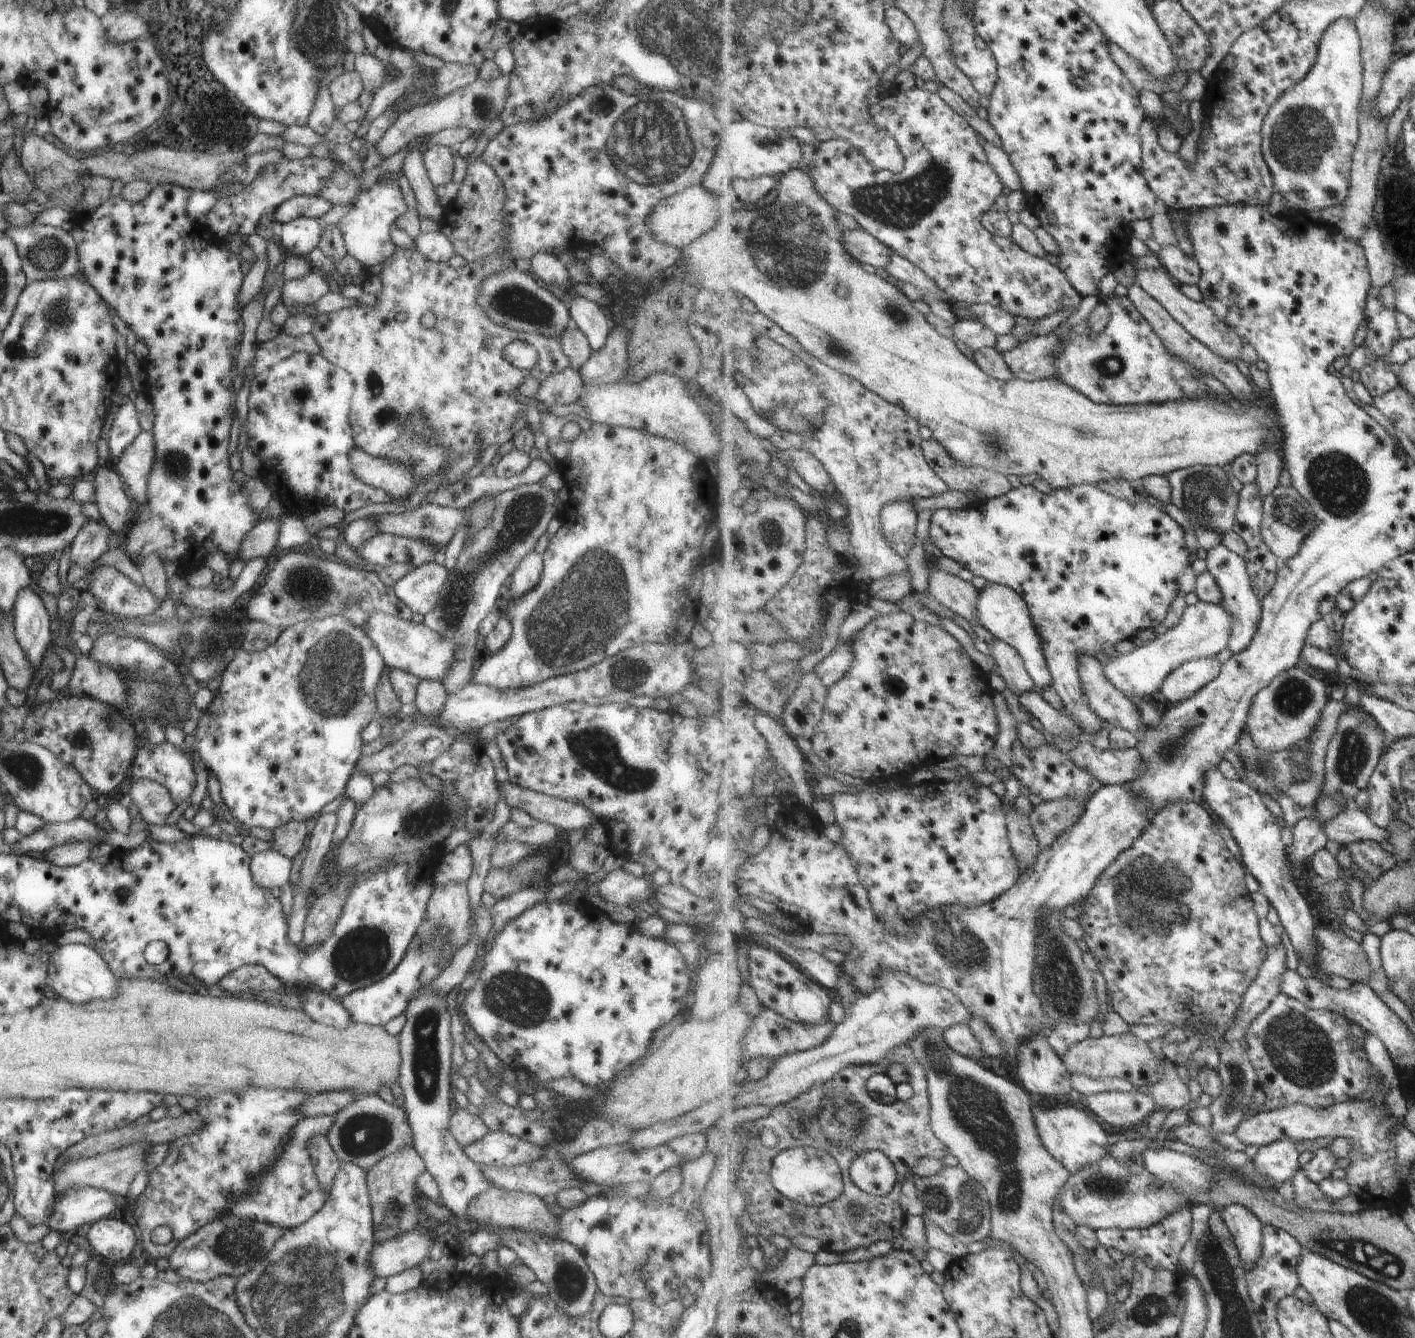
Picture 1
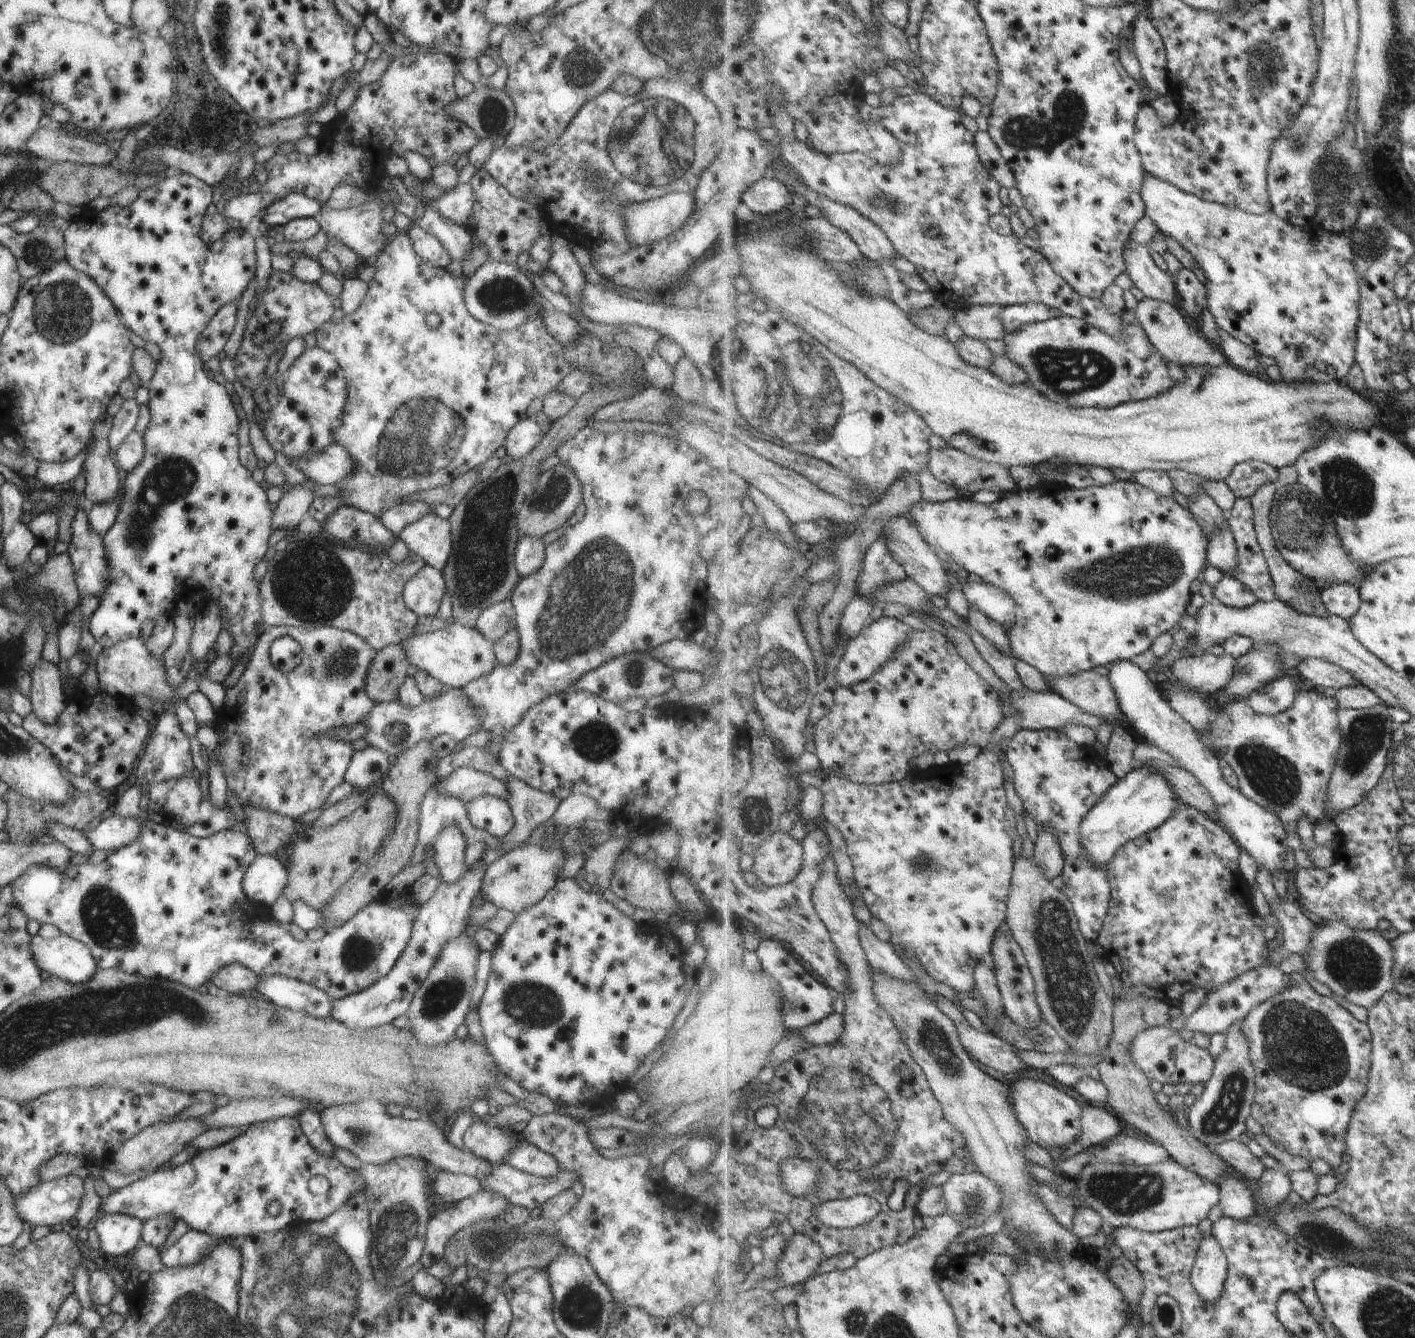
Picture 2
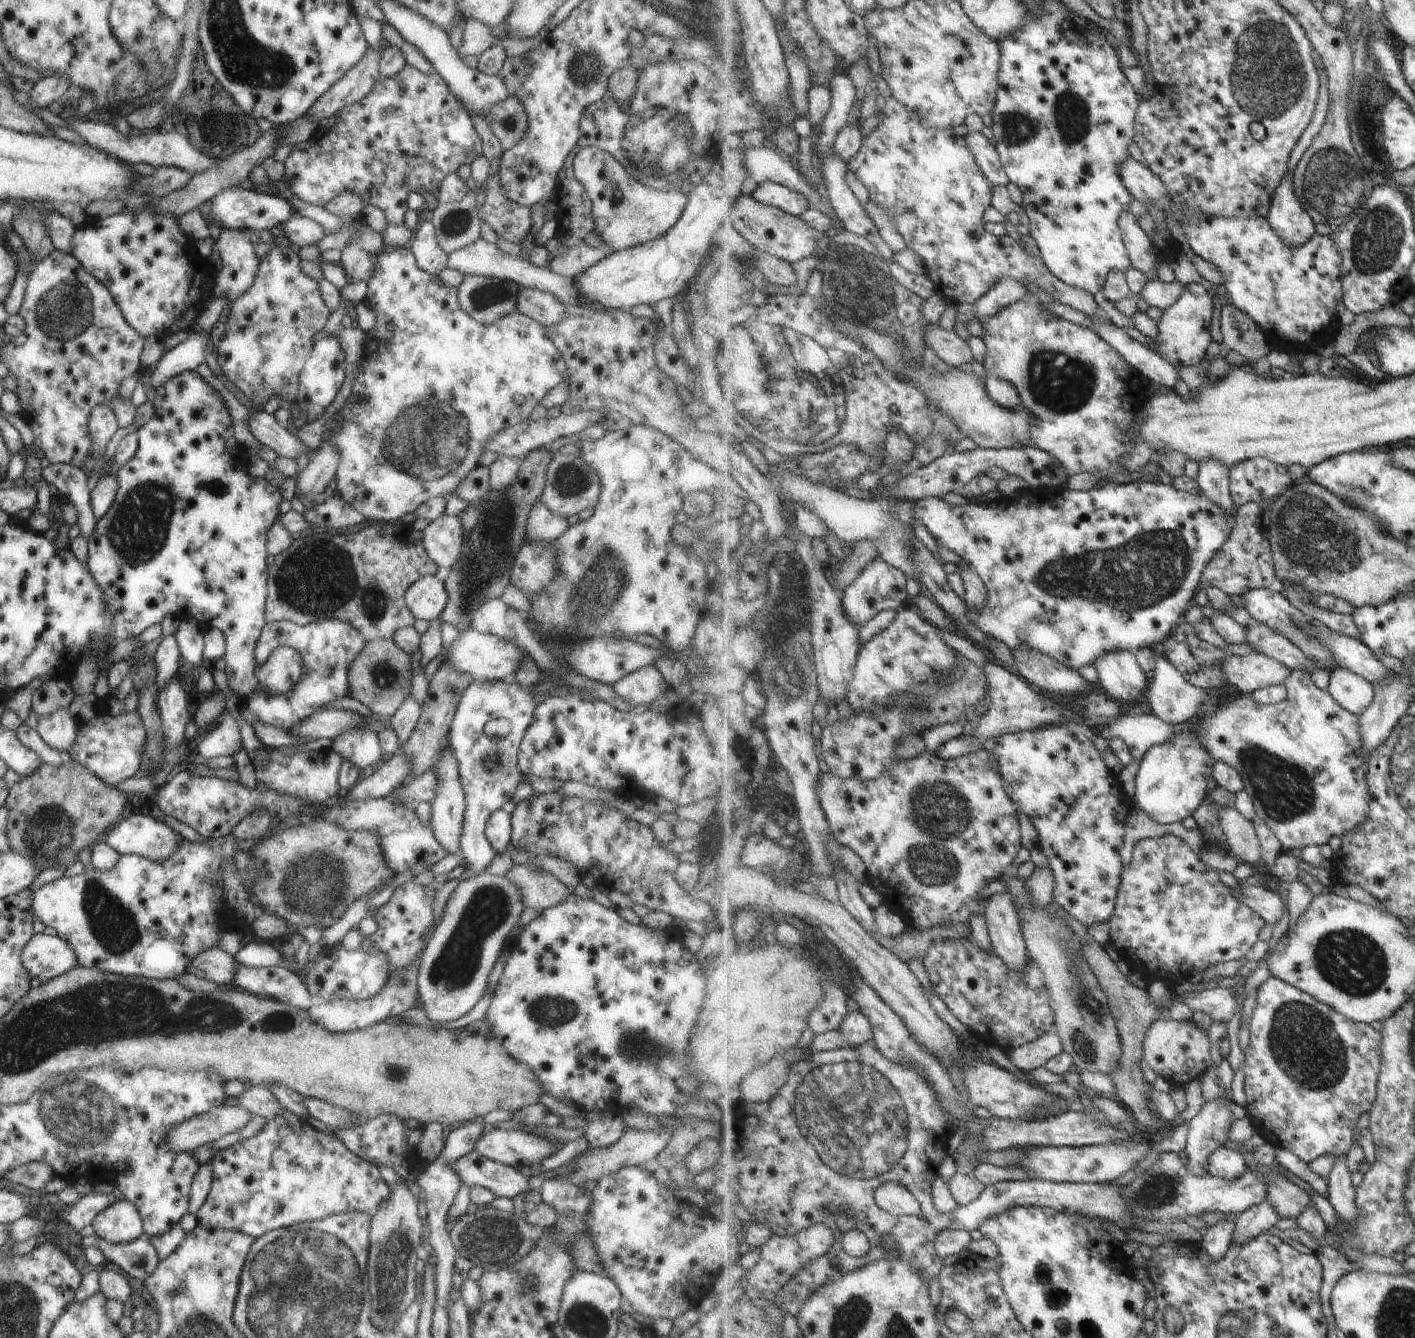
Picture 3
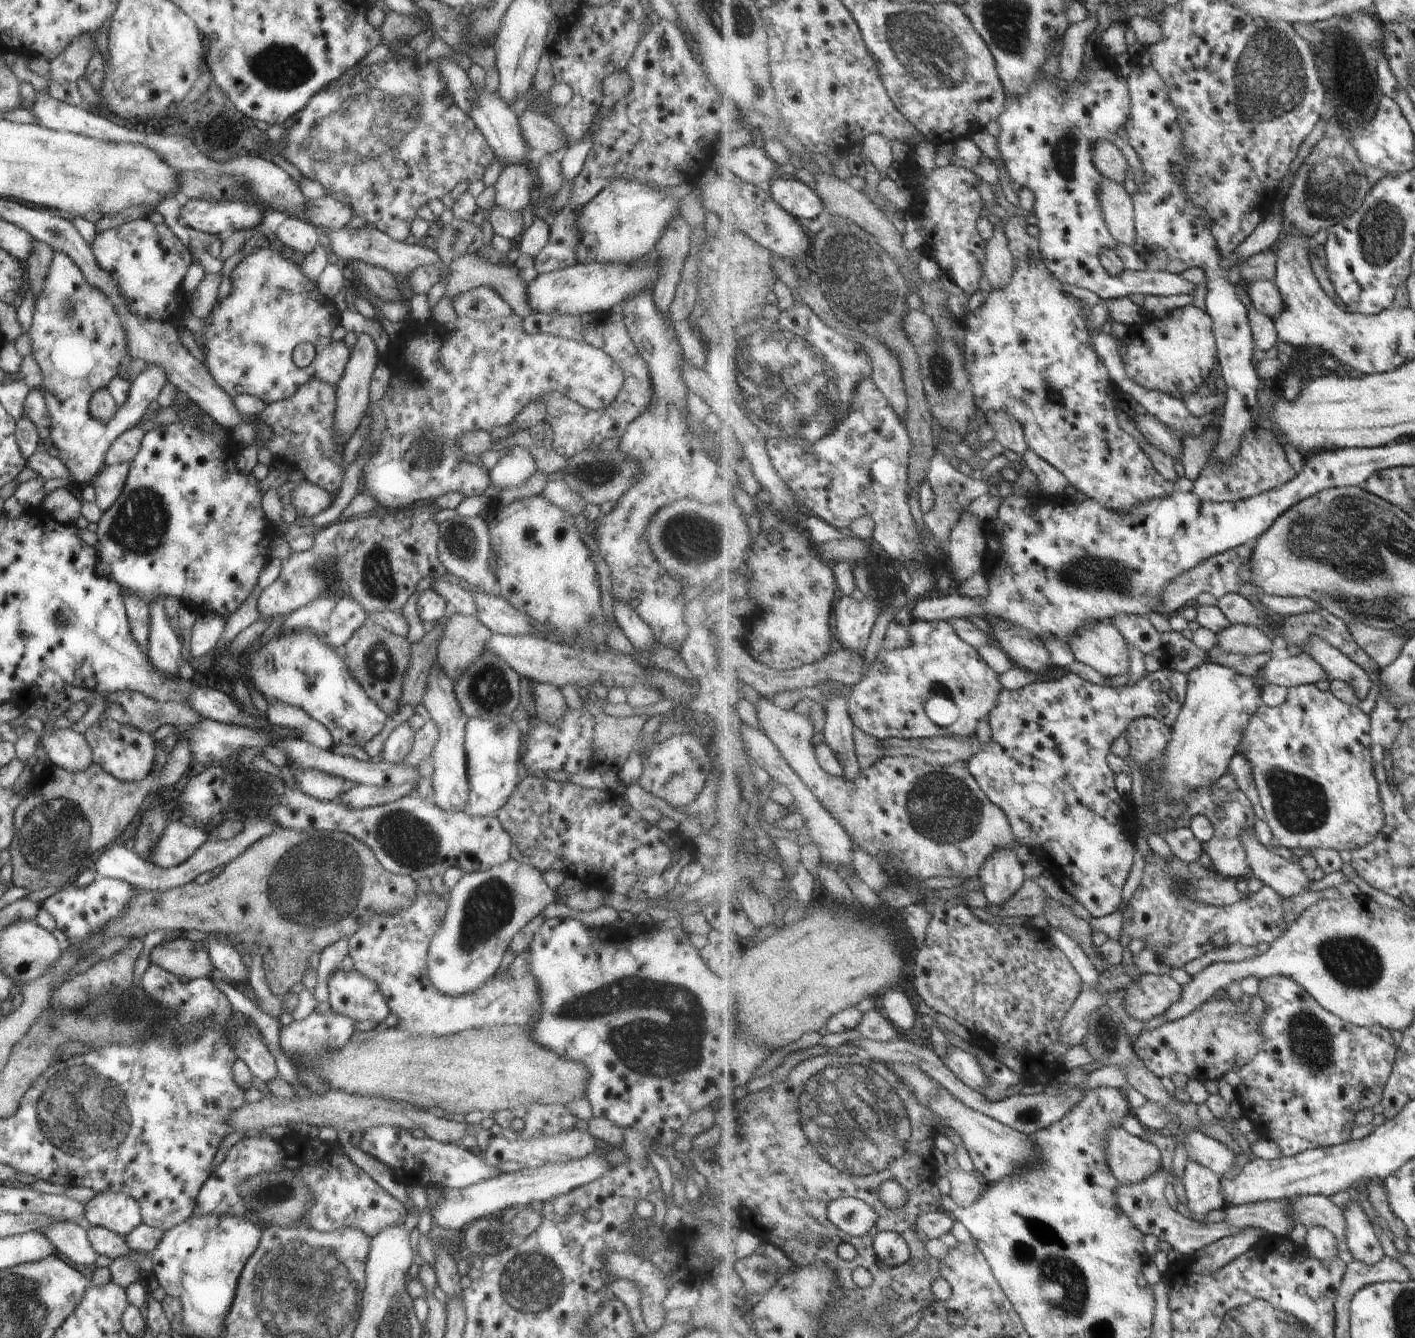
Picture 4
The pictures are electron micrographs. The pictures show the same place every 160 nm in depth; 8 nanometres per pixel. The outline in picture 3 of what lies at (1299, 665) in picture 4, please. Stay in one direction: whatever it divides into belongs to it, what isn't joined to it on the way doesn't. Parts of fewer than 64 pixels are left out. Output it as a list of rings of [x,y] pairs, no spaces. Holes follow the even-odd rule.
[[[1256,651],[1247,656],[1229,654],[1221,663],[1226,680],[1241,694],[1251,694],[1274,685],[1285,685],[1292,674],[1285,664]]]

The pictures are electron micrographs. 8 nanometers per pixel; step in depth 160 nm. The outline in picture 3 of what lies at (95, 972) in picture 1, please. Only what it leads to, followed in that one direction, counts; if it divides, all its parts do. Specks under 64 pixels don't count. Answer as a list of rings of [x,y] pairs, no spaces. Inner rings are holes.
[[[33,934],[23,946],[20,964],[33,982],[46,982],[78,965],[69,945],[57,936]]]

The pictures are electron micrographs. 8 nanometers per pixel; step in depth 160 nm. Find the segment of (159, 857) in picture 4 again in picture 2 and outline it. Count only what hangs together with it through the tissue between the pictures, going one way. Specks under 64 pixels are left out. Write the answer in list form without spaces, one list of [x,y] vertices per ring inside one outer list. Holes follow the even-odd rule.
[[[108,814],[108,817],[105,820],[101,819],[95,828],[83,828],[81,836],[87,838],[87,844],[93,846],[93,849],[113,852],[137,840],[139,828],[141,823],[134,818],[121,818]]]

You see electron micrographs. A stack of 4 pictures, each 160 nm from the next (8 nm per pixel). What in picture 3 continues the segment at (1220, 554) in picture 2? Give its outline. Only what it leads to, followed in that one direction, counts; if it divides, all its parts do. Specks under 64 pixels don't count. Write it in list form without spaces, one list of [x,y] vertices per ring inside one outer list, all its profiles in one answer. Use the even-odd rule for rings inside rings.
[[[1206,458],[1199,466],[1196,482],[1200,490],[1221,509],[1235,512],[1237,507],[1230,494],[1230,469],[1224,462]]]

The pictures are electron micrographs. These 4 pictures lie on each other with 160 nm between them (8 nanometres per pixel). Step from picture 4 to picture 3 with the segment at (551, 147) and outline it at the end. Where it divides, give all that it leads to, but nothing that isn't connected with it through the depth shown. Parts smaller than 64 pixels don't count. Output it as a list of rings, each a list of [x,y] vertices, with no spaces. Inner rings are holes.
[[[507,96],[488,108],[482,118],[500,142],[503,151],[517,144],[527,130],[528,118],[522,104],[513,97]]]

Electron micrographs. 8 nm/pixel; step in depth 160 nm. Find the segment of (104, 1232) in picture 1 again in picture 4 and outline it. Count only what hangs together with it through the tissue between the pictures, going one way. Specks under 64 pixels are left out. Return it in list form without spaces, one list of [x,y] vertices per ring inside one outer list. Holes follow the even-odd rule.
[[[121,1192],[97,1193],[85,1202],[83,1217],[91,1226],[105,1228],[119,1237],[141,1223],[139,1204]]]

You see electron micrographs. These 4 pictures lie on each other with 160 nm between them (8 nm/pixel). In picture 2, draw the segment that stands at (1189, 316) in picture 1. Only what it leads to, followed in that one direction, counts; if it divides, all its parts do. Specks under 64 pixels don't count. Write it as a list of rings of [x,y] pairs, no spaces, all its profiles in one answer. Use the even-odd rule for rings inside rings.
[[[1131,237],[1124,258],[1128,264],[1126,274],[1144,296],[1167,301],[1179,308],[1180,297],[1173,275],[1155,263],[1146,245]]]

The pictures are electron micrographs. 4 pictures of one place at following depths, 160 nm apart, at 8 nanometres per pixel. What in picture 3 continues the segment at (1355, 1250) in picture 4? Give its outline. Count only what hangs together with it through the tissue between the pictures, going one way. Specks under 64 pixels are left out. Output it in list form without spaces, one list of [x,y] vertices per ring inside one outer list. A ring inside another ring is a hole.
[[[1270,976],[1265,982],[1258,987],[1258,996],[1256,1006],[1249,1020],[1249,1044],[1246,1050],[1245,1067],[1244,1067],[1244,1092],[1246,1094],[1246,1106],[1248,1118],[1252,1121],[1256,1131],[1261,1135],[1262,1140],[1268,1141],[1279,1149],[1287,1149],[1296,1154],[1303,1162],[1313,1162],[1319,1156],[1335,1156],[1332,1171],[1329,1173],[1329,1183],[1327,1200],[1332,1205],[1334,1212],[1351,1228],[1357,1224],[1360,1215],[1358,1204],[1356,1203],[1356,1188],[1353,1186],[1351,1174],[1347,1170],[1347,1152],[1351,1150],[1353,1136],[1355,1136],[1355,1126],[1361,1118],[1361,1114],[1370,1112],[1372,1106],[1376,1104],[1378,1097],[1378,1083],[1380,1082],[1380,1072],[1382,1071],[1382,1051],[1384,1050],[1384,1036],[1381,1032],[1375,1030],[1373,1026],[1367,1023],[1355,1022],[1349,1020],[1345,1015],[1336,1011],[1333,1007],[1327,1006],[1307,992],[1299,990],[1297,986],[1289,984],[1279,978]]]

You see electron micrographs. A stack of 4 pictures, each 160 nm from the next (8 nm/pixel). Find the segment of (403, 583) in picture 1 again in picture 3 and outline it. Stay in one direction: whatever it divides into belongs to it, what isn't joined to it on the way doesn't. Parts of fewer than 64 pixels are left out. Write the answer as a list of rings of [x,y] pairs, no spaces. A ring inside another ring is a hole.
[[[434,575],[421,576],[416,578],[415,582],[407,586],[404,593],[404,602],[413,616],[413,619],[425,621],[433,621],[441,614],[447,602],[447,594],[445,593],[444,582],[440,582]]]

